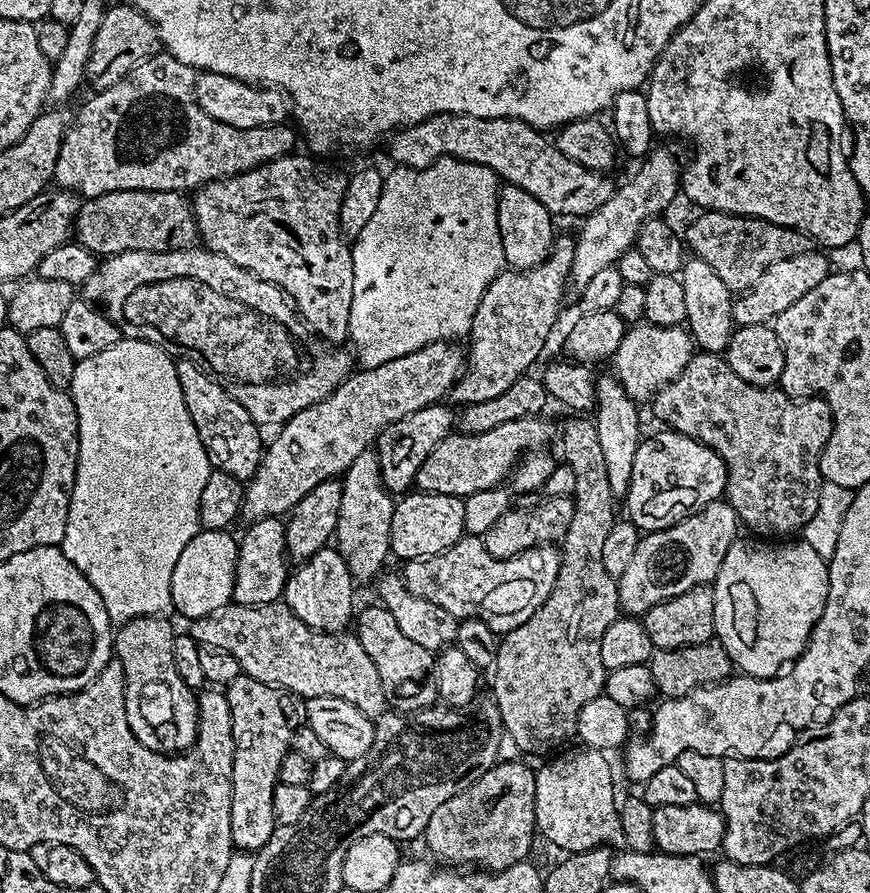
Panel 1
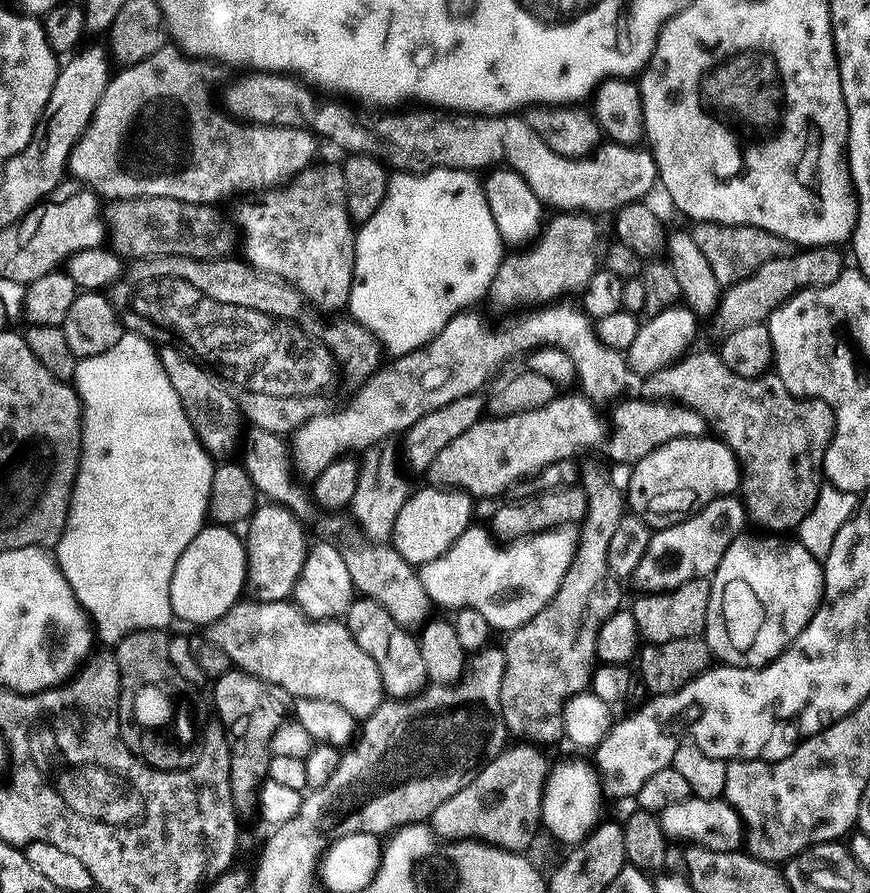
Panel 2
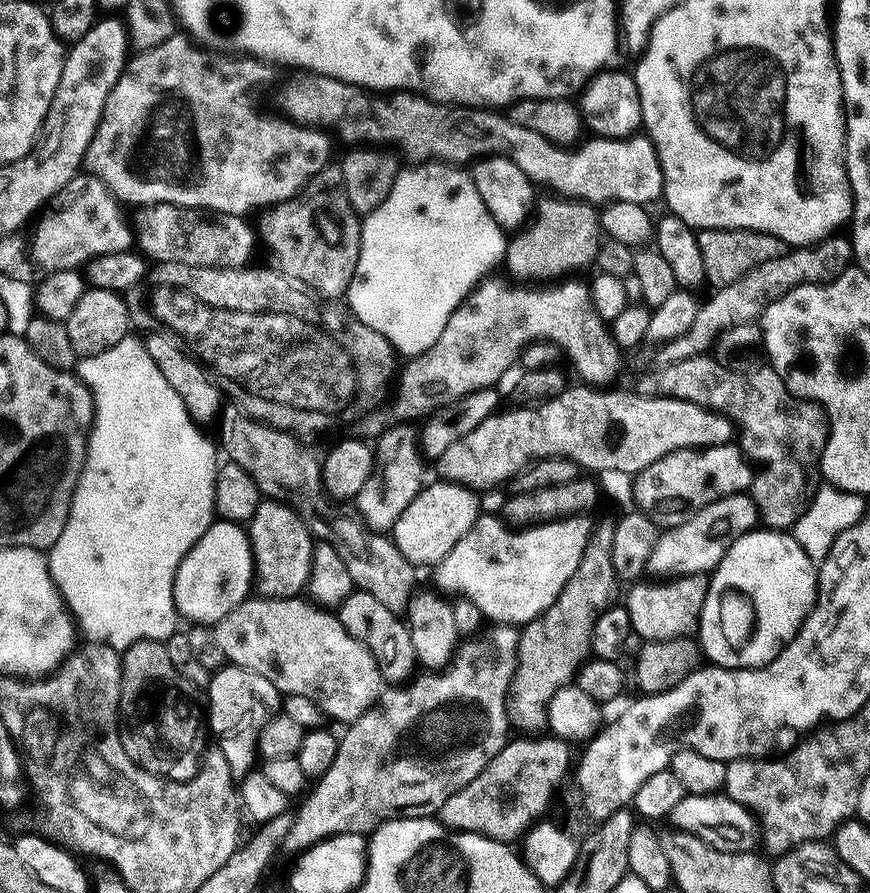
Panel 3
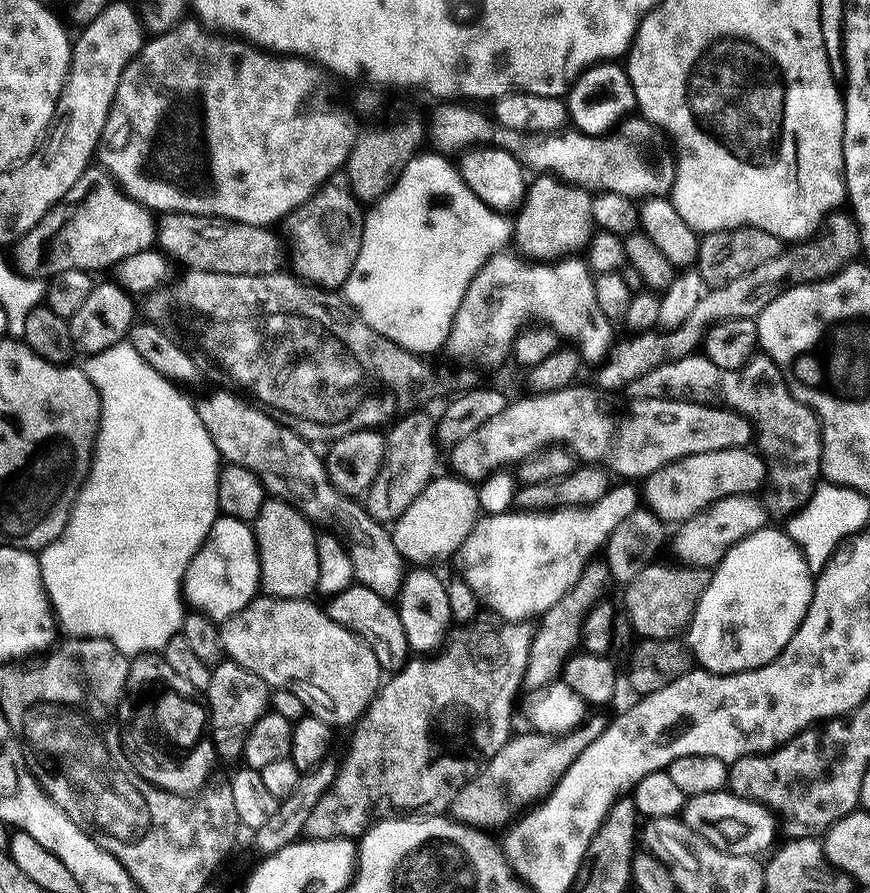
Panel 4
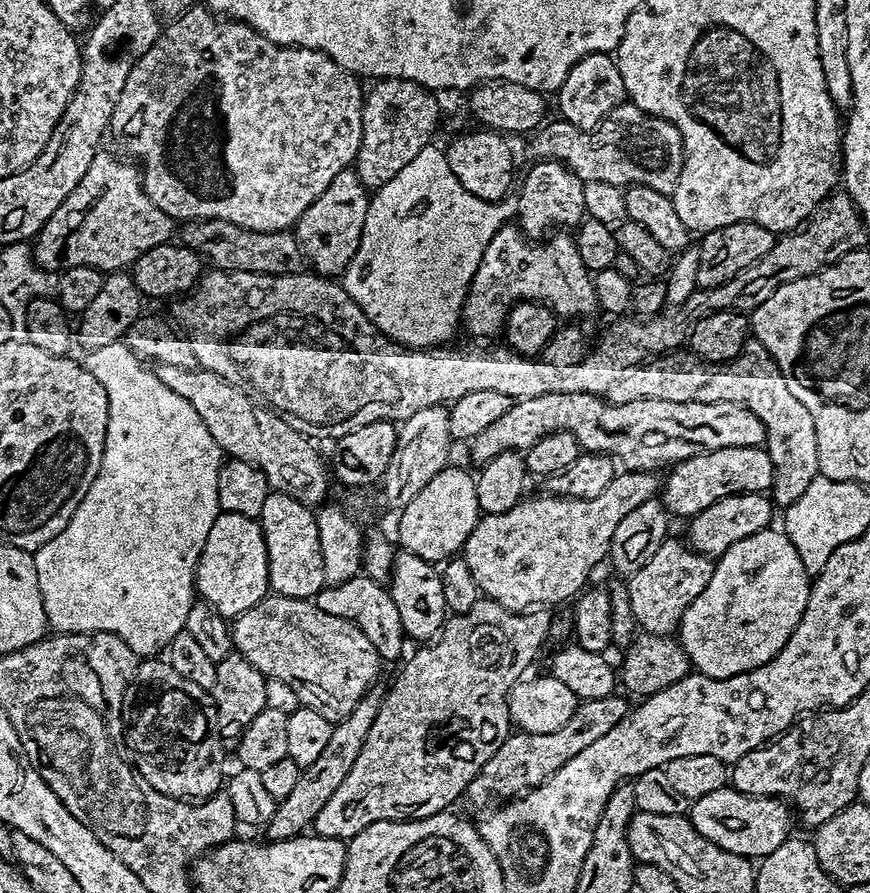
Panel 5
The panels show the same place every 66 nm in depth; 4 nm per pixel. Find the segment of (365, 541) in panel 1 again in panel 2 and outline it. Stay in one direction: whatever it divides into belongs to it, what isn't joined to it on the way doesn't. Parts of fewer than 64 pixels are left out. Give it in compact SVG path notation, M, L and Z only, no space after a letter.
M388 446L366 448L359 461L360 473L358 484L354 486L354 498L350 505L350 516L357 528L372 542L388 542L392 540L392 531L398 518L398 510L410 495L410 487L400 474L398 452Z

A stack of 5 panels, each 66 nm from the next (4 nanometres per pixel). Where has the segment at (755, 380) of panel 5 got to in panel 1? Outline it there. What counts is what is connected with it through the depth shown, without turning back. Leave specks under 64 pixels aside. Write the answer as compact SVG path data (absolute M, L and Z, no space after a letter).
M697 351L690 358L690 362L682 370L682 374L678 378L674 378L665 388L661 388L654 397L654 405L656 404L656 412L665 420L667 427L674 432L681 432L684 436L694 438L700 444L704 444L710 450L714 450L724 459L724 465L728 471L728 481L724 487L724 496L726 502L736 511L736 519L741 525L744 524L752 533L760 538L788 538L791 532L796 534L803 533L806 522L810 522L810 518L814 518L814 510L818 510L818 494L822 477L820 475L820 455L824 453L826 442L832 433L832 411L825 400L819 398L797 399L795 396L788 396L784 393L783 388L773 386L771 388L759 388L750 382L742 382L742 378L738 378L738 374L734 374L730 370L730 366L724 361L723 355L715 352Z

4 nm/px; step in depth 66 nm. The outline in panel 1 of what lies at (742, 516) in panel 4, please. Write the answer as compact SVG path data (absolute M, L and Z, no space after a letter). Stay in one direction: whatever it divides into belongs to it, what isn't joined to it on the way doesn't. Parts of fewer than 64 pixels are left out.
M718 499L674 526L641 535L634 558L618 580L621 609L633 618L640 618L658 606L658 602L686 594L694 586L712 584L722 566L722 558L726 558L726 550L738 539L736 528L736 511Z

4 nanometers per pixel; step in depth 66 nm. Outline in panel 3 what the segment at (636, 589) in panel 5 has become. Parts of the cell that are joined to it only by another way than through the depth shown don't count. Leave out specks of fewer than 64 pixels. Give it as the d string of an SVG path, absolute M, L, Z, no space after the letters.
M705 573L665 579L663 582L636 582L622 606L630 614L630 626L641 641L666 642L670 638L695 637L700 630L702 606L706 606L709 577Z

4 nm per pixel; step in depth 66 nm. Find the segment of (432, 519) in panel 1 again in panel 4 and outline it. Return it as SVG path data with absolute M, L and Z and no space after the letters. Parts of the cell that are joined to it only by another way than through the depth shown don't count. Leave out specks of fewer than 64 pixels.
M455 474L437 475L431 484L427 484L422 490L422 494L418 494L418 498L414 498L414 502L410 502L410 506L406 506L406 510L394 521L394 539L398 554L404 557L405 561L412 566L436 566L440 559L453 559L454 550L459 549L460 541L468 537L468 532L474 530L478 519L477 505L477 485L472 482L462 482L460 477Z

